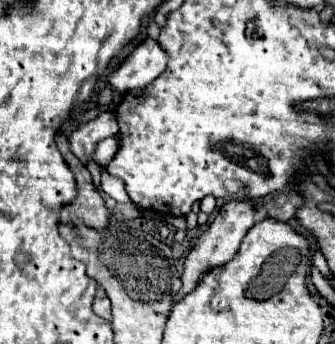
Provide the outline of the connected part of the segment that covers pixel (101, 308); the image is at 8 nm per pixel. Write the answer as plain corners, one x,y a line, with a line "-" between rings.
98,288
98,292
96,292
94,310
96,310
96,314
98,314
98,316
102,316
102,318
106,318
106,320
110,322
110,314
112,314
112,308
110,308
110,300
108,300
108,296
106,296
104,288

